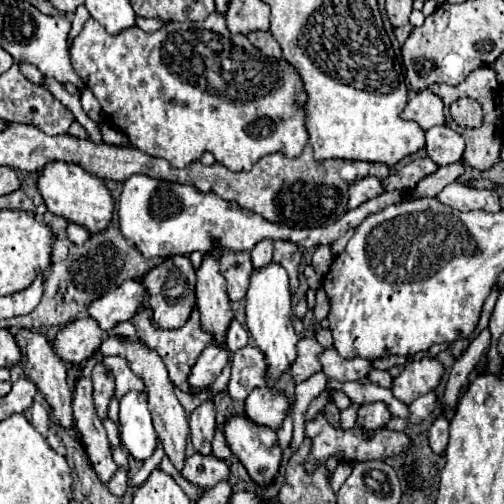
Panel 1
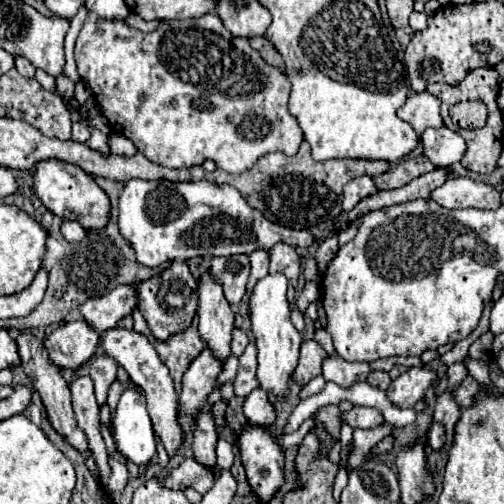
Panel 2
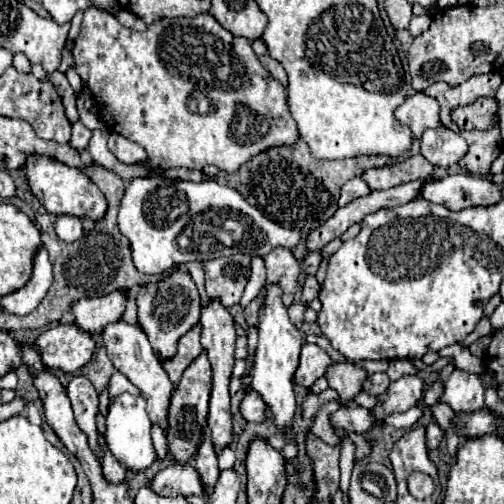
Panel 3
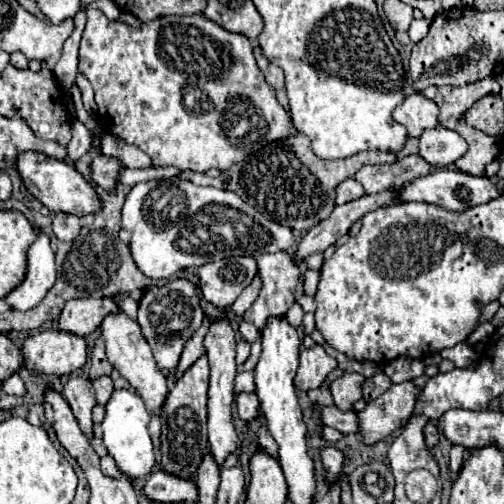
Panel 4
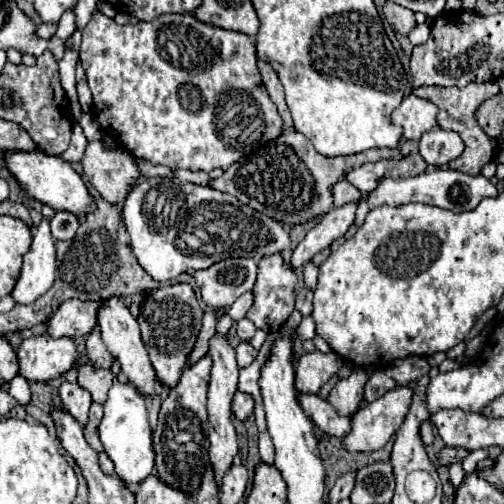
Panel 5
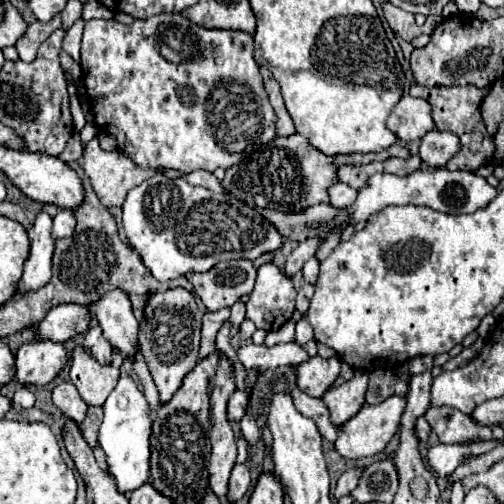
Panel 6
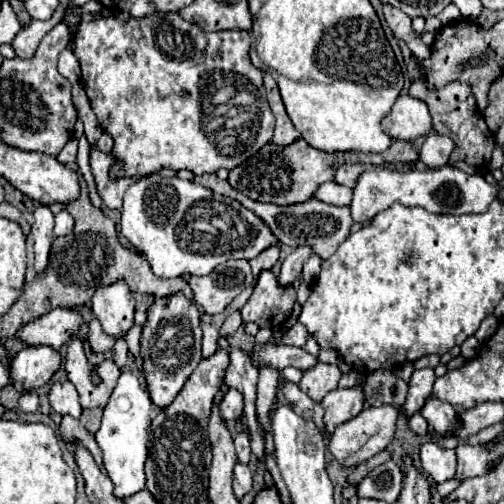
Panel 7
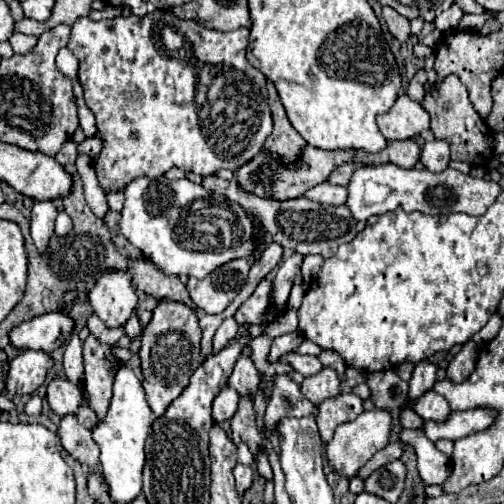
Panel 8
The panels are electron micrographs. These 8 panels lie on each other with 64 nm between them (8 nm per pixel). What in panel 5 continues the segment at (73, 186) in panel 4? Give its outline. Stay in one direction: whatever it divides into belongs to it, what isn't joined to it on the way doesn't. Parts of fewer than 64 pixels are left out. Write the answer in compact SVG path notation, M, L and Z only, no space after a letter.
M36 150L34 152L8 152L8 156L4 156L4 166L10 170L10 174L18 180L20 188L28 196L40 200L42 204L48 204L54 210L66 210L76 216L94 210L94 202L92 202L92 196L88 194L84 180L68 162L64 162L58 156L48 156Z

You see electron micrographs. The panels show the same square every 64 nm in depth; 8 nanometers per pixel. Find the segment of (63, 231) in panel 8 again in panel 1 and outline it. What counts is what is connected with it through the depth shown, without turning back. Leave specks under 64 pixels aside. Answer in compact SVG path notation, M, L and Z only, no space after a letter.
M70 222L70 224L68 224L66 234L68 234L68 240L70 240L70 242L74 242L74 244L84 244L84 242L88 240L88 236L90 236L90 232L88 232L86 228L82 228L82 226L74 224L74 222Z

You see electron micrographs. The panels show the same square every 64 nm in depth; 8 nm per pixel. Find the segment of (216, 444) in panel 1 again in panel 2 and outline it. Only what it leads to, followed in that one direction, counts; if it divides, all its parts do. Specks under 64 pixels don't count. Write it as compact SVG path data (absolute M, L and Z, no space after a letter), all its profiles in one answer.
M218 438L218 446L216 446L216 456L218 456L218 468L220 470L228 470L234 462L234 452L232 446L226 442L226 438Z

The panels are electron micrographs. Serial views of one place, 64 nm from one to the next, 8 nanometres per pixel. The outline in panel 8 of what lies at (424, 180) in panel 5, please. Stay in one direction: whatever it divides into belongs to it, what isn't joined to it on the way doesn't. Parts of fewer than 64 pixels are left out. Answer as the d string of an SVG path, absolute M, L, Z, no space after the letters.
M396 164L380 166L362 166L352 174L348 182L348 200L346 206L356 220L368 220L370 216L380 216L384 212L402 208L404 212L424 212L424 214L452 214L464 212L472 216L484 214L502 192L498 182L472 178L458 170L446 168L440 174L434 174L426 168L400 168Z

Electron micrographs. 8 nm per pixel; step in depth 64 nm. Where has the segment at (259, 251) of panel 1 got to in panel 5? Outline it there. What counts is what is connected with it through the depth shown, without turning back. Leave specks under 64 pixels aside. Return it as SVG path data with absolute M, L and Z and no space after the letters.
M252 292L242 294L242 296L232 304L232 308L228 310L228 314L230 314L232 320L238 320L238 322L240 322L240 320L246 316L246 312L248 312L250 306L252 306Z

